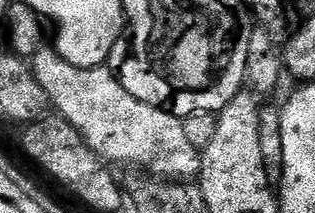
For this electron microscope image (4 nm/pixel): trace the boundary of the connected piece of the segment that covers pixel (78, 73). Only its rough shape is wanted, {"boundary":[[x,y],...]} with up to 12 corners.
{"boundary":[[53,48],[28,65],[107,163],[190,180],[182,118]]}

